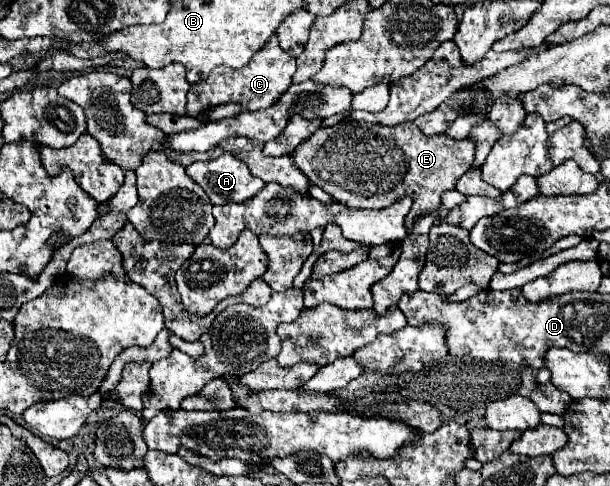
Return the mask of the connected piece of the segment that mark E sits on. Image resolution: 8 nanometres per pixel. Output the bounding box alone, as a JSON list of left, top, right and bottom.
[291,122,475,224]

